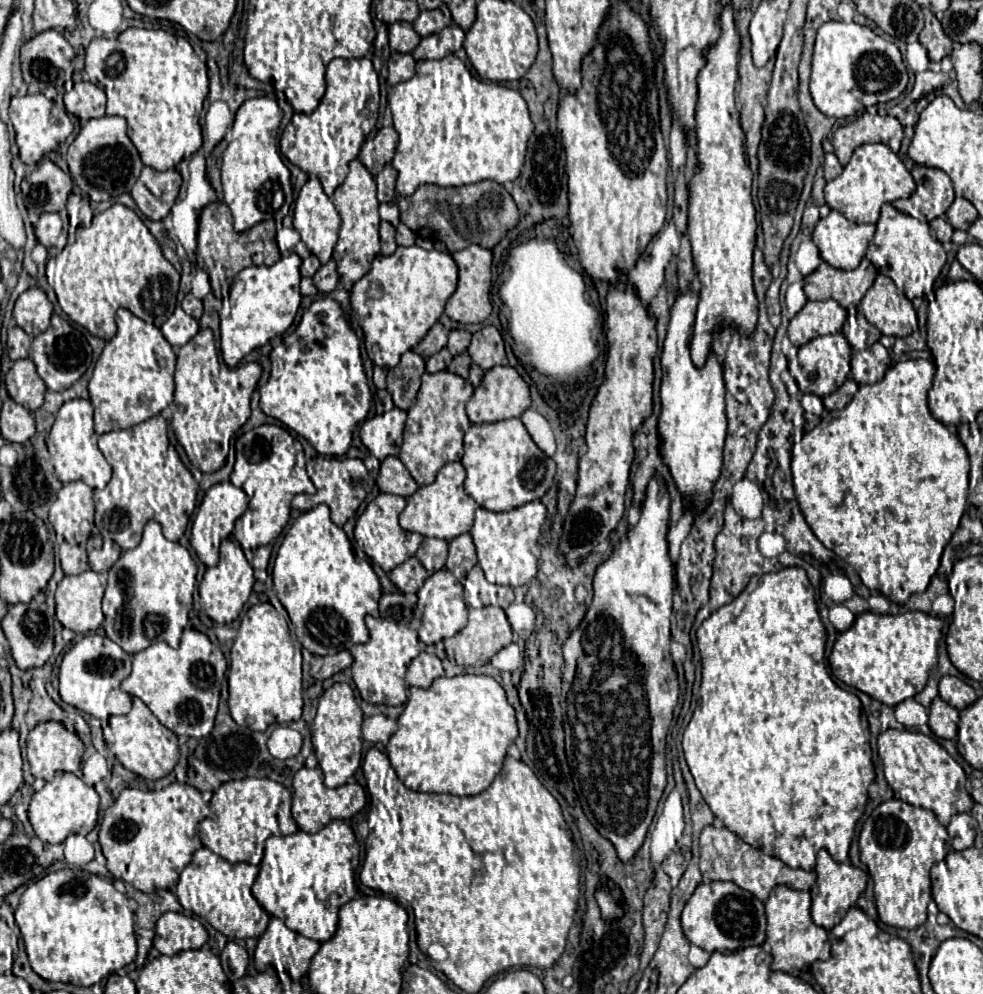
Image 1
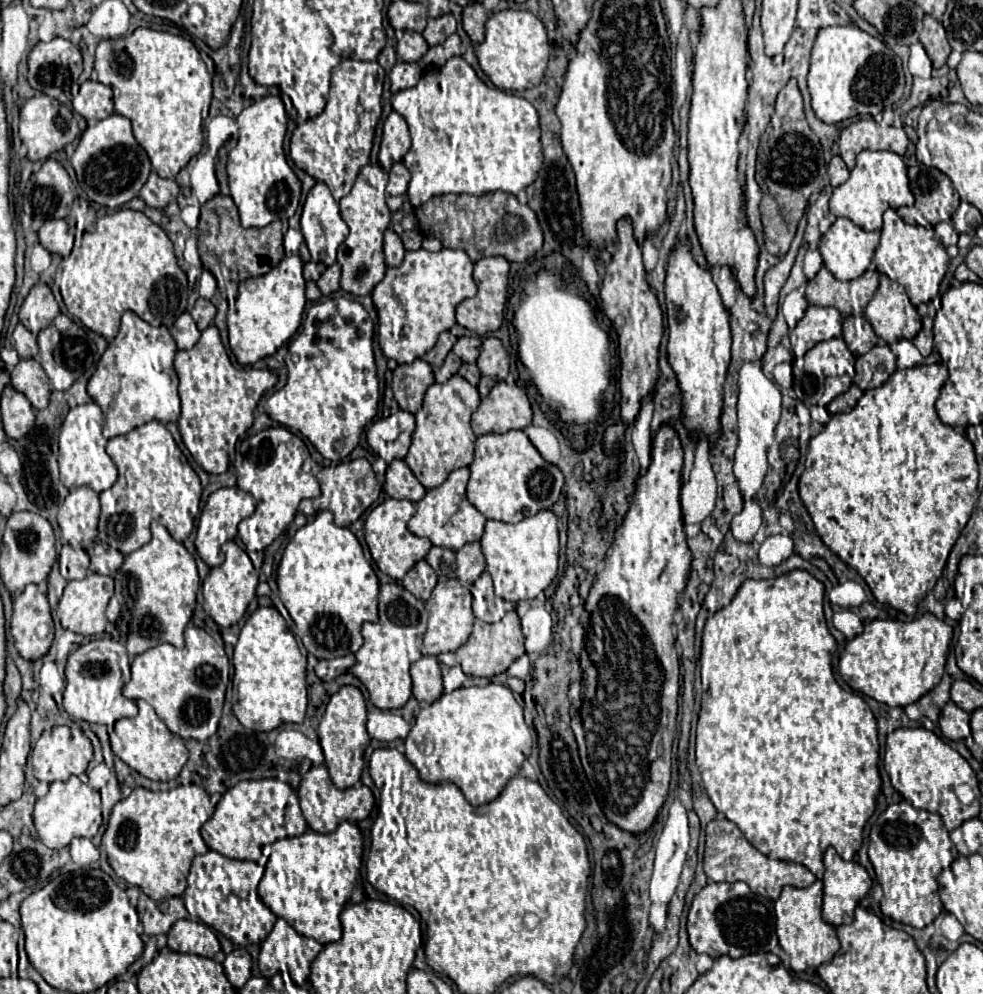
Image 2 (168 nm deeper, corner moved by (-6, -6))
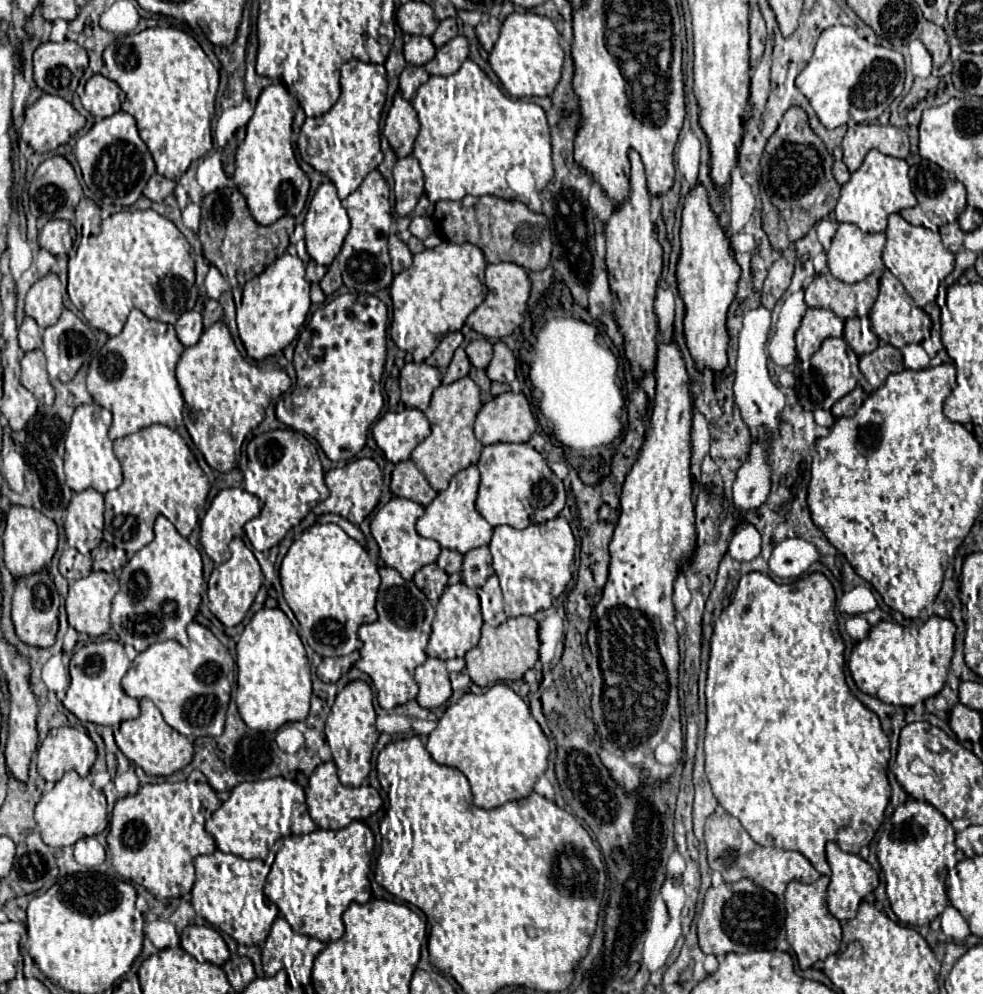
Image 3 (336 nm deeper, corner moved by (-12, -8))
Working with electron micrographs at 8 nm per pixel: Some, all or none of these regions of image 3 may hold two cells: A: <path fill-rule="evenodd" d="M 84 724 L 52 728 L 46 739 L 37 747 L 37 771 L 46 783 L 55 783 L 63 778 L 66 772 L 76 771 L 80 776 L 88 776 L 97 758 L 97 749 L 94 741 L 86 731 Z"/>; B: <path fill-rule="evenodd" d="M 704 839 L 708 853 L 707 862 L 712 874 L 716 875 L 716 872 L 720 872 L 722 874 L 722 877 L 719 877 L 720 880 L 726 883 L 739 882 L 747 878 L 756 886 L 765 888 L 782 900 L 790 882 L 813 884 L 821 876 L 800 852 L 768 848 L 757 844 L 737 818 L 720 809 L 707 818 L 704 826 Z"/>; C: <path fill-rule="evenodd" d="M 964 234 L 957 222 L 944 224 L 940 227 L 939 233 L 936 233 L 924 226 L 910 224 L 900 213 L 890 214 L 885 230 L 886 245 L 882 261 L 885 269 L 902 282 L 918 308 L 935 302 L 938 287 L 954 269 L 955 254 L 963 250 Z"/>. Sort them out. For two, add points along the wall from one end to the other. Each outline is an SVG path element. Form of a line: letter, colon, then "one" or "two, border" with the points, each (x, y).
A: one
B: one
C: two, border (939, 232), (941, 241), (954, 255)

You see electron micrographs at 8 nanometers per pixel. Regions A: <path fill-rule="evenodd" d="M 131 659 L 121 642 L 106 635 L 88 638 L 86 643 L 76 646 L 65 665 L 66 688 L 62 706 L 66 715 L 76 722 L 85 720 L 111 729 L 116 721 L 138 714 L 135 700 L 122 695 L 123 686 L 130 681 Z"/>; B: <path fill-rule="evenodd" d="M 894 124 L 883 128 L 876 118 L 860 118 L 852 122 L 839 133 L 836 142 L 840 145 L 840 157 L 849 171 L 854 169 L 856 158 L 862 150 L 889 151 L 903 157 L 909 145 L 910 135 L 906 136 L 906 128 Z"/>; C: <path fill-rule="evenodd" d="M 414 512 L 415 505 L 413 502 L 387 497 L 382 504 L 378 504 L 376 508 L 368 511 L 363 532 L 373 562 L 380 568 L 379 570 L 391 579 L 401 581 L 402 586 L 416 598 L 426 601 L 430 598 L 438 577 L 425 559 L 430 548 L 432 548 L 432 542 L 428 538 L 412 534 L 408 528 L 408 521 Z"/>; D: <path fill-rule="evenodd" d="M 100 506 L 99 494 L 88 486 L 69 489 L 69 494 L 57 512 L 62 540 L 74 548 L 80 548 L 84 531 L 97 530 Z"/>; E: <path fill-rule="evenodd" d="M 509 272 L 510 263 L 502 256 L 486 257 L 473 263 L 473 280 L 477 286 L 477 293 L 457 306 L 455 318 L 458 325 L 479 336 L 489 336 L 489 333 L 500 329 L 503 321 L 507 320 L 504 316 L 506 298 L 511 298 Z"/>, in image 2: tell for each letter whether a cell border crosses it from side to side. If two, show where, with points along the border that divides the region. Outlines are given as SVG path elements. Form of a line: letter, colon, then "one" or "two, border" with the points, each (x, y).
A: one
B: one
C: two, border (424, 559), (420, 559), (401, 578), (401, 581)
D: one
E: one

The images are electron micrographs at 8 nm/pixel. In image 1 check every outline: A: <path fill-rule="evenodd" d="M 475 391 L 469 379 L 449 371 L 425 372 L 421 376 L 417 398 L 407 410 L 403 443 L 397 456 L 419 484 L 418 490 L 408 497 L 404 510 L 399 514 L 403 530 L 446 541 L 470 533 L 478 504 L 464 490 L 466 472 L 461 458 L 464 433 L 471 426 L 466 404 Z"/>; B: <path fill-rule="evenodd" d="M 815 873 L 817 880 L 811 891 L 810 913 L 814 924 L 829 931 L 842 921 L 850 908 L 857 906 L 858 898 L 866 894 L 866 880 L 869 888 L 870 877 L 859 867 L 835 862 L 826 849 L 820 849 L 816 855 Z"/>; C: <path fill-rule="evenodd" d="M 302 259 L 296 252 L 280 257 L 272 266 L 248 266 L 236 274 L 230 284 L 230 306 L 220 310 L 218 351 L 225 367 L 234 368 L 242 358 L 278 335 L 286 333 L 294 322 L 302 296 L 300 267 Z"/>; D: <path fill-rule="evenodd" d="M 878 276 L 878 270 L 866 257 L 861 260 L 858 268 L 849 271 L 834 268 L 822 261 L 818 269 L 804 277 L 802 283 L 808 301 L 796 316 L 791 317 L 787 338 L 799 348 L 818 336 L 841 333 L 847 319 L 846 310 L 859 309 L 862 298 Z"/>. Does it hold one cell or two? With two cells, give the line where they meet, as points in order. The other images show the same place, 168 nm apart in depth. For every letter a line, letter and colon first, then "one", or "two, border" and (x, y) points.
A: two, border (460, 461), (449, 461), (430, 483), (419, 486)
B: one
C: one
D: two, border (808, 301), (834, 299), (845, 310)

